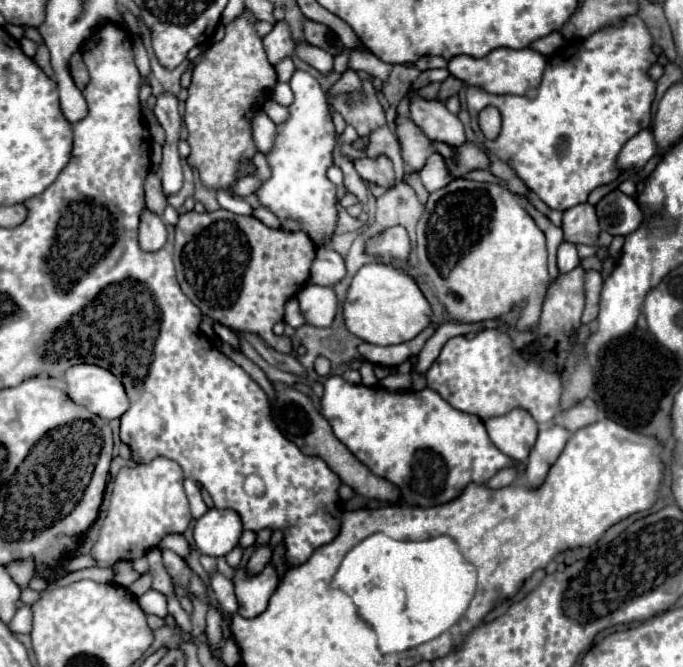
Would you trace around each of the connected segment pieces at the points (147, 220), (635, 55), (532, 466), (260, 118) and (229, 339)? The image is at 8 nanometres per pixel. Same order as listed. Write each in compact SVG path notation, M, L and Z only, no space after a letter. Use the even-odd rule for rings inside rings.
M144 209L140 217L140 247L144 251L158 251L166 245L166 227L162 217Z
M632 15L628 17L622 27L606 27L602 31L596 31L594 35L590 35L588 39L578 39L578 41L568 41L564 43L556 53L552 53L552 57L548 59L548 67L544 71L544 77L542 77L542 83L540 87L530 93L530 95L492 95L492 93L486 93L484 89L480 87L468 87L468 93L466 93L466 101L468 101L468 113L470 113L470 119L472 119L472 129L476 133L476 137L480 139L480 143L484 145L484 149L496 153L500 159L504 161L512 161L512 167L516 171L516 175L526 183L526 187L530 191L534 191L550 209L556 209L556 211L566 211L574 205L580 205L580 203L586 203L588 201L588 195L596 189L596 187L602 187L602 185L608 185L612 183L614 179L618 179L622 175L622 171L618 169L618 155L622 151L622 147L628 143L628 139L632 139L638 131L646 129L652 125L652 101L656 97L656 81L648 75L650 67L658 61L656 53L652 51L652 35L648 31L648 27L644 25L644 21L638 17L638 15ZM486 105L494 105L500 109L502 113L502 131L498 135L498 139L490 141L486 137L482 137L482 131L478 129L478 113L486 107Z
M554 425L554 427L538 433L538 441L530 451L528 469L526 469L526 485L528 487L538 487L544 481L548 469L562 453L568 437L570 437L570 431L560 425Z
M258 111L256 117L252 119L252 129L254 129L256 149L260 153L270 153L276 141L276 123L264 111Z
M215 323L213 325L213 329L218 337L222 339L222 341L226 341L226 343L230 343L232 347L236 347L238 349L238 337L228 329L228 327L224 327L224 325L220 323Z

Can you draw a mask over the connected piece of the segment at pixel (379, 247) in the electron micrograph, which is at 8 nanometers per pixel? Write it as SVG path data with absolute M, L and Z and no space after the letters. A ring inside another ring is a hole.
M390 227L378 237L370 239L368 253L384 257L384 259L400 259L404 261L410 253L410 239L404 227Z

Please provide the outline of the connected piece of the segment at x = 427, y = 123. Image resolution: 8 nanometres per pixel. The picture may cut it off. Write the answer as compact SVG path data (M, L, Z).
M420 95L410 97L410 117L430 139L452 147L466 141L460 119L438 99L424 99Z

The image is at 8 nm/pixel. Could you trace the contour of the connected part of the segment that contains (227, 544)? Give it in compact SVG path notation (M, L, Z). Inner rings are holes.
M210 509L194 525L194 543L202 555L224 557L230 553L242 535L240 517L234 511Z

